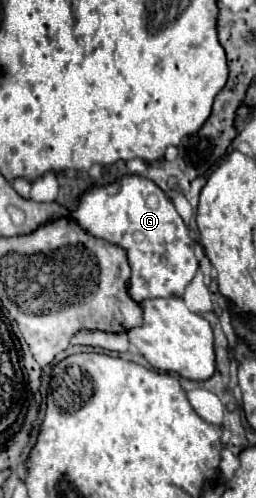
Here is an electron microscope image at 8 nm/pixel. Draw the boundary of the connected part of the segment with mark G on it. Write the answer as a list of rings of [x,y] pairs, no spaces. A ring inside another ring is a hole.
[[[124,175],[108,185],[92,185],[78,197],[78,207],[70,211],[70,217],[88,233],[128,251],[132,267],[128,293],[134,301],[172,295],[180,297],[198,271],[194,241],[188,235],[188,227],[166,193],[146,177]]]

